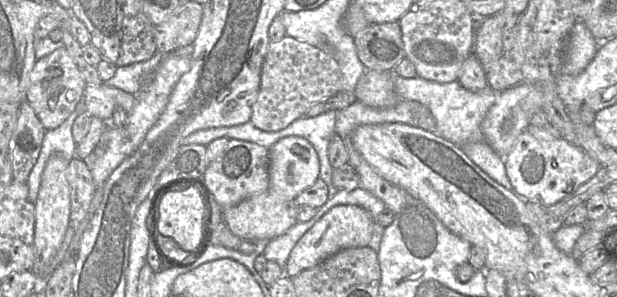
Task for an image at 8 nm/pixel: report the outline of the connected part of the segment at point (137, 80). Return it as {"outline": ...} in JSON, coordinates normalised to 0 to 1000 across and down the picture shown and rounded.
{"outline":[[[256,168],[240,202],[190,226],[186,253],[169,283],[222,320],[235,266],[243,266],[263,209],[267,182]]]}

